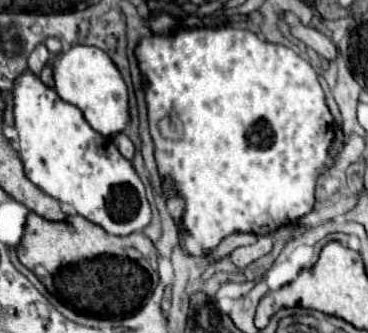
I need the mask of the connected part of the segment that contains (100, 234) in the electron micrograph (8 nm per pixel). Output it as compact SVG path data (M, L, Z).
M29 214L25 224L25 236L17 248L17 256L25 268L35 270L37 266L43 266L51 276L57 276L57 272L67 264L119 252L123 252L123 249L115 244L115 236L107 234L103 228L81 216L69 216L65 222L49 222L37 214Z

